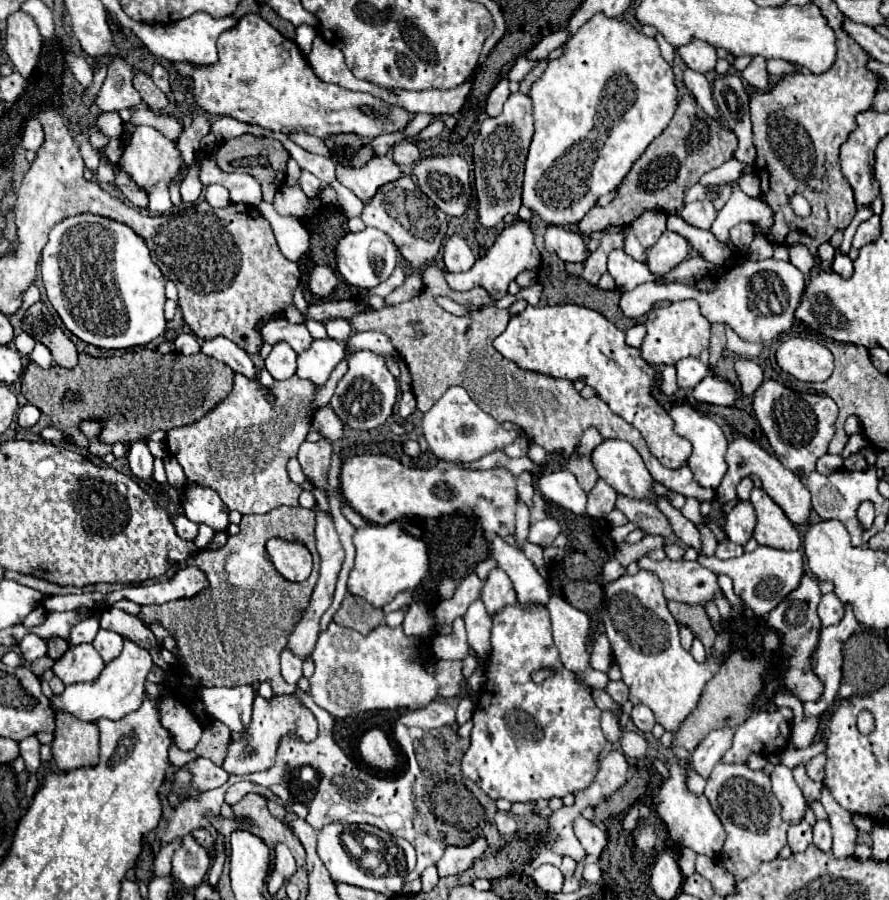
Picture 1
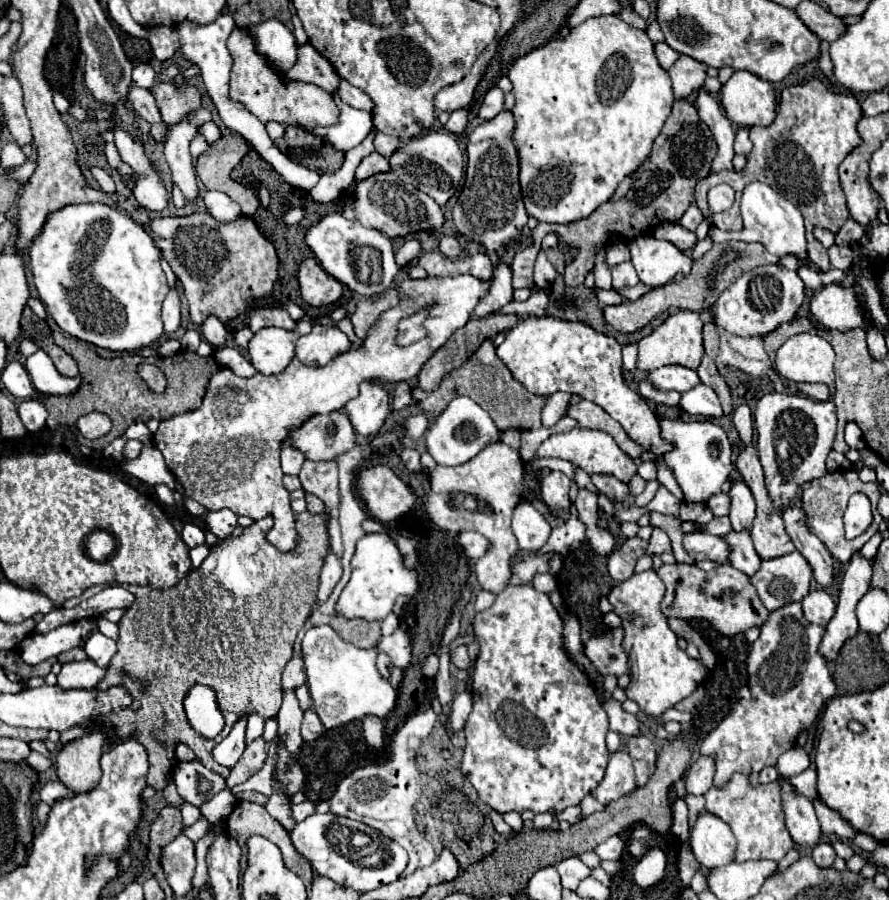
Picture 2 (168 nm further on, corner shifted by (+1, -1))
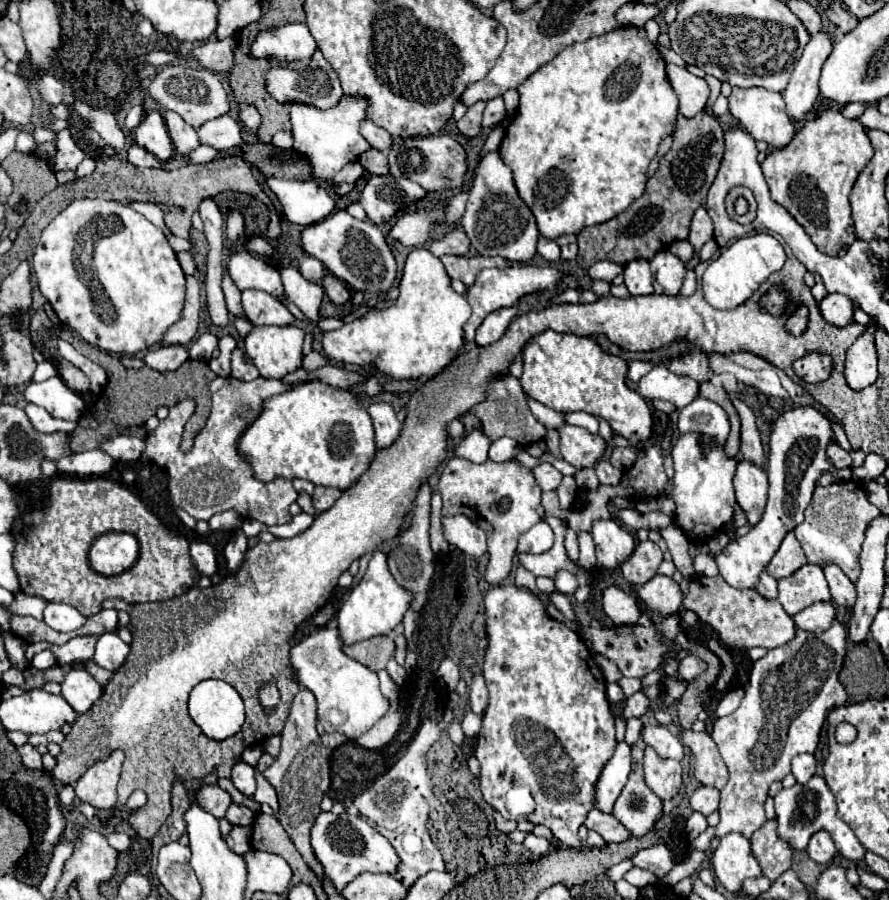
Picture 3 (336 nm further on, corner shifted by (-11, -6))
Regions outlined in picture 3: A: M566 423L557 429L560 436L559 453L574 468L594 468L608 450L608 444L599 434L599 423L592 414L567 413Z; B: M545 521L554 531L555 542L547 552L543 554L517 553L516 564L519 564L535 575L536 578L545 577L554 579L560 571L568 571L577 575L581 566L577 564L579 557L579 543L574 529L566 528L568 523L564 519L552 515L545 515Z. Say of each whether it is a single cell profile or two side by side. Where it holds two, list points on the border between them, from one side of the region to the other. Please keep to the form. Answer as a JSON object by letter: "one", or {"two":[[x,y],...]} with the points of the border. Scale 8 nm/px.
{"A":{"two":[[566,423],[583,427],[591,433],[598,434]]},"B":{"two":[[567,537],[564,541],[564,547],[566,552],[576,561]]}}

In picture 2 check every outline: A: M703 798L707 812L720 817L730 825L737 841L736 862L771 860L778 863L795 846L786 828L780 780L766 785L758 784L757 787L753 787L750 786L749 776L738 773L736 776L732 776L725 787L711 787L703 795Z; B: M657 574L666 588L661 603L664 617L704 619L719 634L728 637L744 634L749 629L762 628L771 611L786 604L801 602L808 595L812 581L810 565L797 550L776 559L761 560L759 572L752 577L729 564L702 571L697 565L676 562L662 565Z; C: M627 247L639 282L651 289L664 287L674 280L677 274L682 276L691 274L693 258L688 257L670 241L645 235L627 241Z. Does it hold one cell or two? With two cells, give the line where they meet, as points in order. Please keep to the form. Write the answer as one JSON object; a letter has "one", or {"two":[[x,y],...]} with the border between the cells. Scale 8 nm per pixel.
{"A":"one","B":{"two":[[749,577],[757,596],[770,611]]},"C":"one"}

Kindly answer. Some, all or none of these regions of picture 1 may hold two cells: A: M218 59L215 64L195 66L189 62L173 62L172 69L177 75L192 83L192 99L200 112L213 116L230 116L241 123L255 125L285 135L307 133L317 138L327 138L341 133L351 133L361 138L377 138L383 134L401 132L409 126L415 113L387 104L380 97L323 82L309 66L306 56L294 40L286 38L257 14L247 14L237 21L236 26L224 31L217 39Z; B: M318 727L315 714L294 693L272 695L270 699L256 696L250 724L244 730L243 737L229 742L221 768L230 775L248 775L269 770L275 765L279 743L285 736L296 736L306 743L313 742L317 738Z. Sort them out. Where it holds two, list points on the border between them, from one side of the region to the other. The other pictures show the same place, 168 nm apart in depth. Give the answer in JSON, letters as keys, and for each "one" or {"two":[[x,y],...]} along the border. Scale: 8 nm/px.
{"A":"one","B":"one"}

